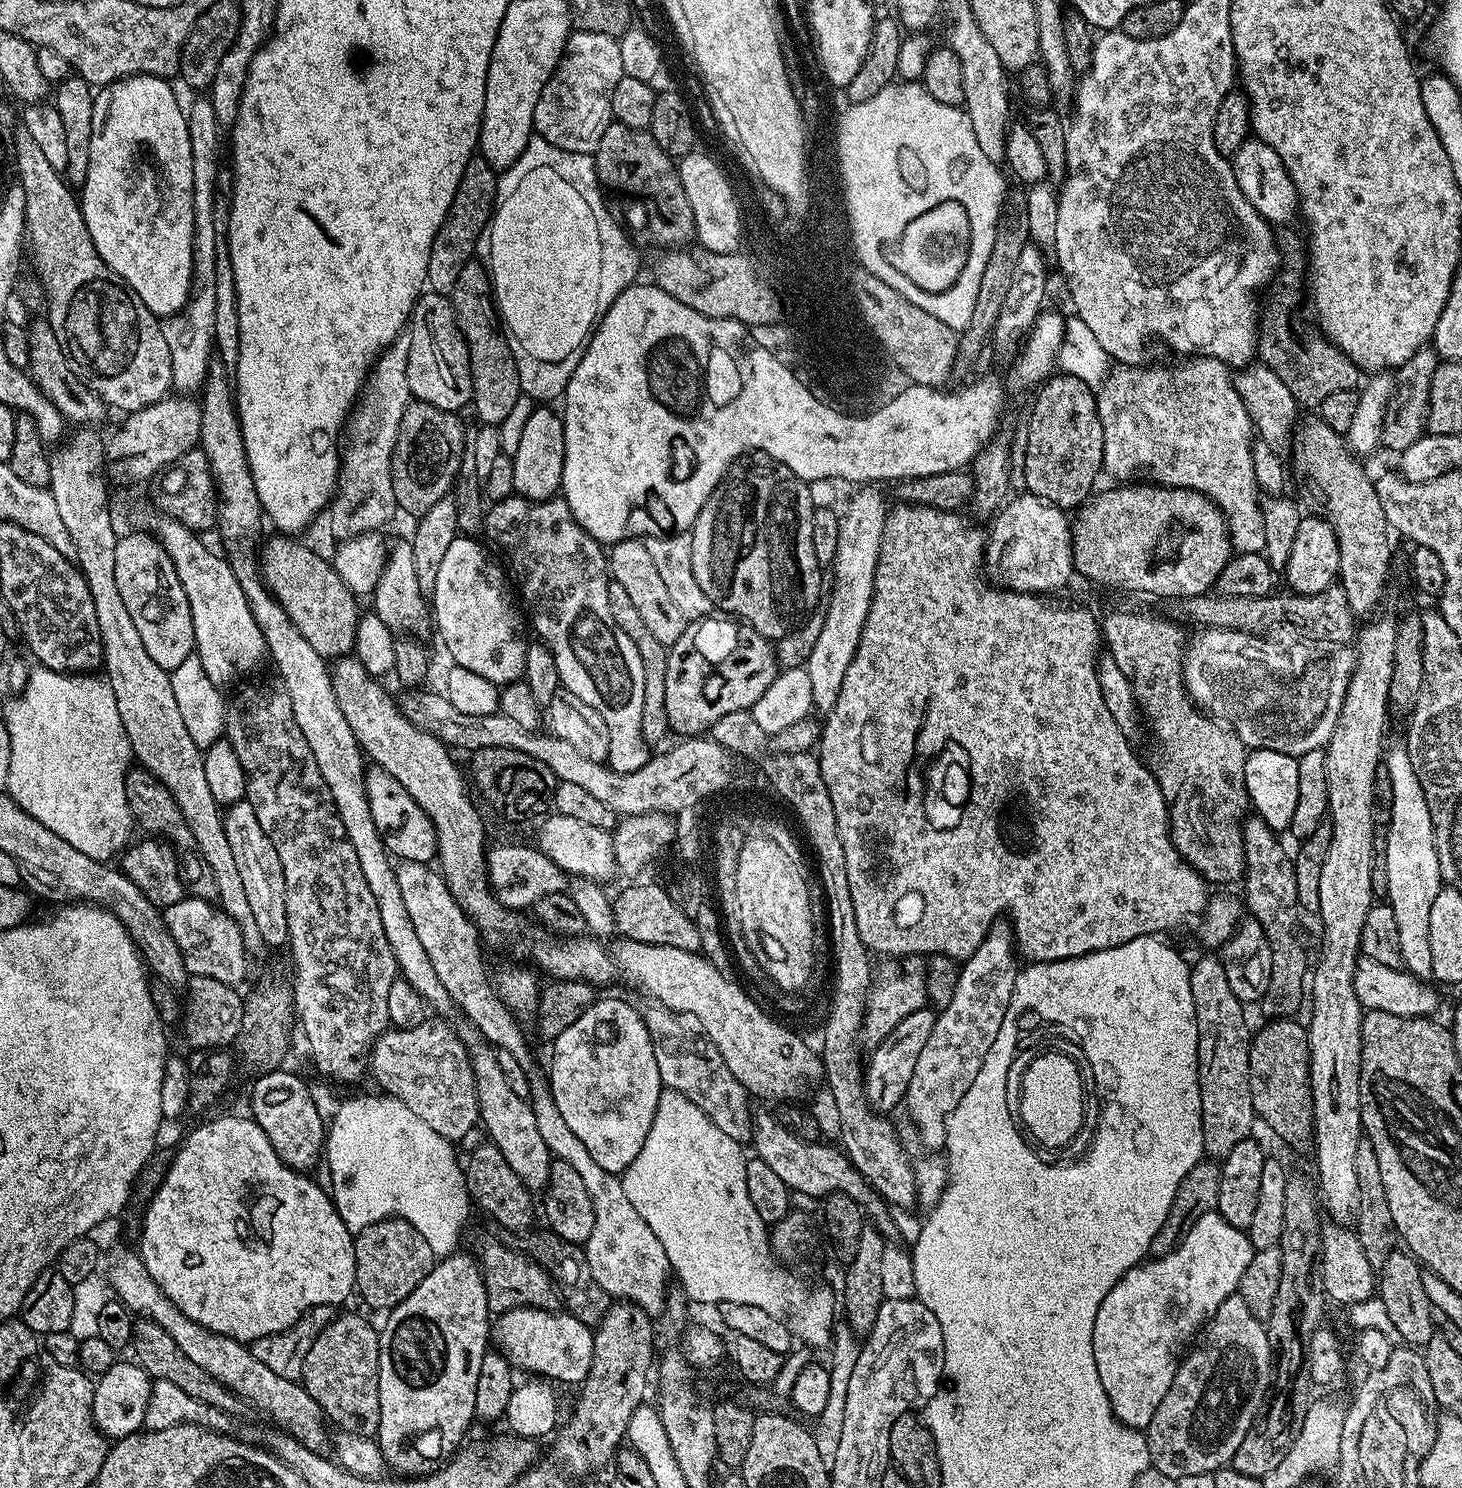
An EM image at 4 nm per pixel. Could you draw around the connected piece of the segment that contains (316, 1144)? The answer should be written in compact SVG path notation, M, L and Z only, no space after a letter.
M277 1070L274 1072L265 1072L257 1075L256 1085L252 1088L252 1112L251 1119L255 1120L256 1125L260 1127L266 1134L266 1138L270 1138L270 1146L274 1146L274 1150L278 1154L278 1158L282 1158L282 1162L286 1166L290 1166L295 1172L311 1173L312 1167L316 1163L321 1163L322 1153L326 1148L326 1120L320 1117L320 1108L316 1105L316 1100L312 1097L310 1089L304 1085L304 1080L300 1076L295 1076L292 1072L284 1072L285 1070Z

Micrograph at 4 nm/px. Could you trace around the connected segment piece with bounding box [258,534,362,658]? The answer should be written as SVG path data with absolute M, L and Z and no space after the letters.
M272 534L268 541L263 541L258 552L260 574L265 584L268 585L276 601L286 610L290 622L302 630L302 638L318 650L318 654L325 658L344 658L353 651L356 643L356 627L362 615L362 609L356 605L357 597L345 586L342 578L335 572L327 559L323 560L316 552L311 552L304 544L299 544L299 539L288 534Z

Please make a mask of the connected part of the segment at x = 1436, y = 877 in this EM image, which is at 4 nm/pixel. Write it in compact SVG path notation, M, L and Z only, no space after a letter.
M1403 743L1387 745L1382 762L1389 768L1393 786L1393 802L1386 825L1388 837L1382 840L1386 848L1386 871L1389 882L1387 904L1394 910L1398 921L1398 946L1402 946L1402 965L1412 975L1431 977L1430 962L1430 909L1442 887L1438 850L1430 806L1424 797L1422 782L1410 762L1410 754Z

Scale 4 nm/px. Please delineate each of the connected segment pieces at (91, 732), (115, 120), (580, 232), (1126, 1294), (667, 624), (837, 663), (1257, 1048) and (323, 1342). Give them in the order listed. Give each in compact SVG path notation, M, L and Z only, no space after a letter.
M36 666L29 671L28 681L22 691L8 704L8 717L6 723L10 730L10 778L8 779L7 793L12 801L23 812L30 814L42 826L46 826L74 850L82 850L90 858L101 862L111 861L111 856L125 851L129 843L132 828L134 829L134 817L127 800L124 798L124 777L128 775L134 764L132 747L126 738L126 730L122 726L122 718L118 718L118 702L114 702L114 690L110 690L110 682L100 674L73 674L71 672L55 672L43 666Z
M128 76L125 80L115 80L113 84L101 87L94 96L94 118L92 119L92 133L90 134L90 162L86 170L86 178L78 192L80 201L80 209L82 210L82 218L86 222L86 230L90 232L90 238L94 244L94 250L98 250L98 254L102 258L102 262L106 262L106 266L110 266L110 270L114 270L114 274L118 274L118 278L128 287L136 299L141 300L144 305L152 311L157 318L172 318L177 314L183 313L188 307L188 301L192 295L192 239L194 238L194 202L192 201L192 187L194 186L194 158L190 150L190 130L188 129L188 117L185 109L180 108L180 104L176 101L176 92L171 88L169 81L163 76Z
M535 134L518 161L497 177L497 205L486 236L493 295L509 335L540 358L568 354L578 346L590 325L588 310L592 300L584 300L584 292L580 290L570 290L570 256L632 256L638 251L637 245L628 241L627 234L612 217L603 194L596 161L589 153L562 150Z
M1211 1211L1202 1214L1190 1226L1188 1232L1182 1238L1181 1244L1176 1247L1176 1251L1170 1252L1165 1256L1148 1258L1136 1264L1113 1286L1110 1294L1106 1294L1106 1298L1102 1298L1102 1306L1098 1306L1098 1318L1094 1318L1094 1362L1098 1366L1098 1378L1102 1378L1102 1390L1106 1390L1106 1398L1110 1398L1112 1412L1116 1419L1121 1420L1127 1428L1146 1430L1150 1426L1150 1422L1154 1418L1154 1410L1158 1410L1158 1402L1162 1402L1162 1398L1166 1398L1166 1390L1170 1390L1170 1382L1174 1382L1178 1358L1185 1355L1186 1349L1197 1339L1198 1333L1218 1310L1218 1306L1222 1306L1222 1302L1226 1297L1237 1295L1240 1279L1242 1274L1246 1274L1246 1266L1250 1266L1250 1258L1253 1251L1252 1243L1245 1229L1230 1226L1230 1222L1226 1222L1226 1218L1222 1218L1219 1212Z
M619 540L617 544L611 545L607 558L611 579L617 580L626 589L626 595L633 600L634 607L638 610L638 615L645 620L650 634L654 634L654 638L658 638L658 642L666 646L678 642L690 622L682 614L682 610L678 610L678 605L666 591L666 585L663 584L658 569L654 567L650 550L646 550L644 540Z
M864 486L848 504L848 509L840 516L838 530L838 554L830 566L830 572L836 581L832 584L832 597L826 600L825 621L822 634L814 645L807 662L810 674L812 702L821 713L827 714L836 704L842 690L842 678L846 678L846 666L858 650L862 638L862 626L868 617L872 601L872 583L878 566L878 554L882 542L886 507L880 497L879 487Z
M1272 1018L1260 1029L1255 1029L1250 1046L1250 1098L1257 1117L1272 1127L1280 1140L1285 1140L1300 1152L1311 1153L1314 1148L1312 1134L1312 1085L1308 1061L1308 1029L1296 1018Z
M356 1312L337 1315L314 1338L310 1354L302 1366L305 1390L318 1402L321 1413L328 1416L341 1432L355 1436L376 1436L380 1425L378 1374L380 1373L380 1333L364 1316Z

